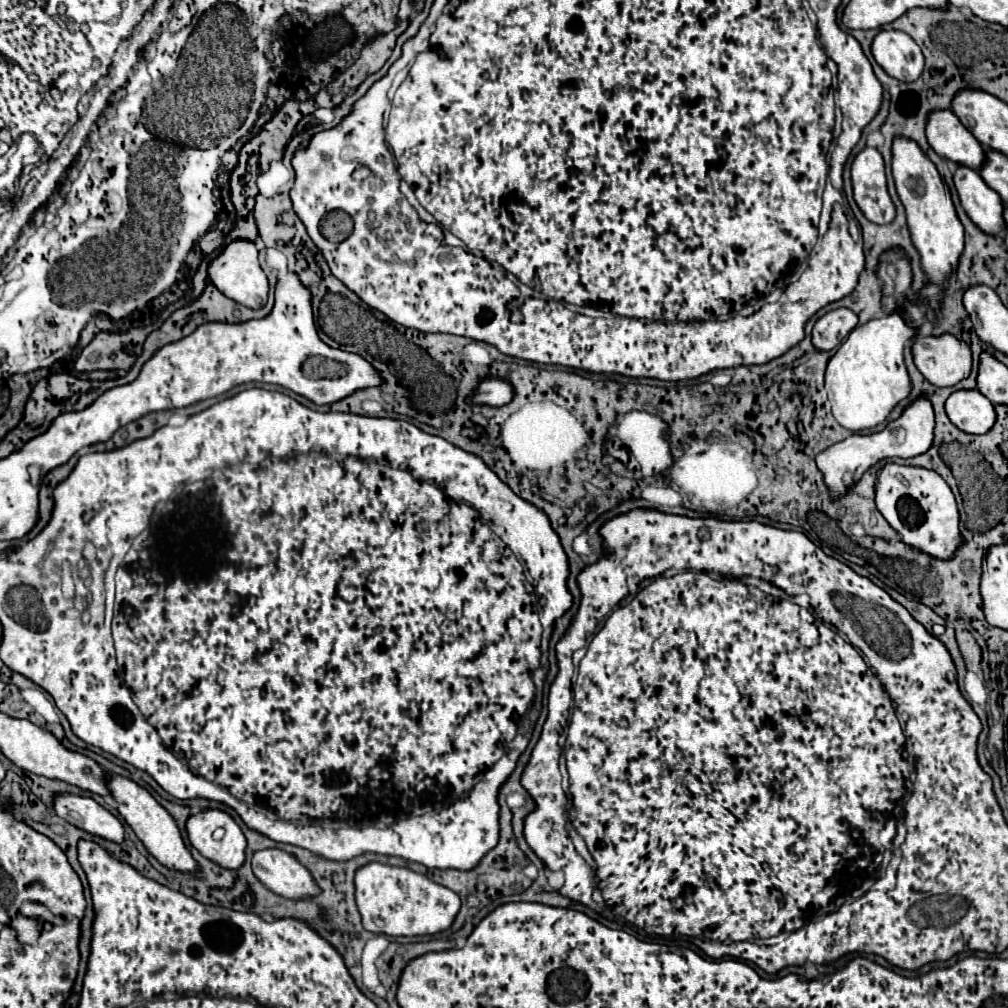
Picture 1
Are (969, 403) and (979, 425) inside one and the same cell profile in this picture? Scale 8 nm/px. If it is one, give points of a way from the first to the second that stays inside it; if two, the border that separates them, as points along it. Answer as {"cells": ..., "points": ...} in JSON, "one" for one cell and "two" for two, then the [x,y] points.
{"cells":"one","points":[[974,415]]}

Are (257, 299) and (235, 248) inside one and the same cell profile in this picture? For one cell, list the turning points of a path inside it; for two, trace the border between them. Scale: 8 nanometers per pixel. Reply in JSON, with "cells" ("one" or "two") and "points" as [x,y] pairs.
{"cells":"one","points":[[244,274]]}

